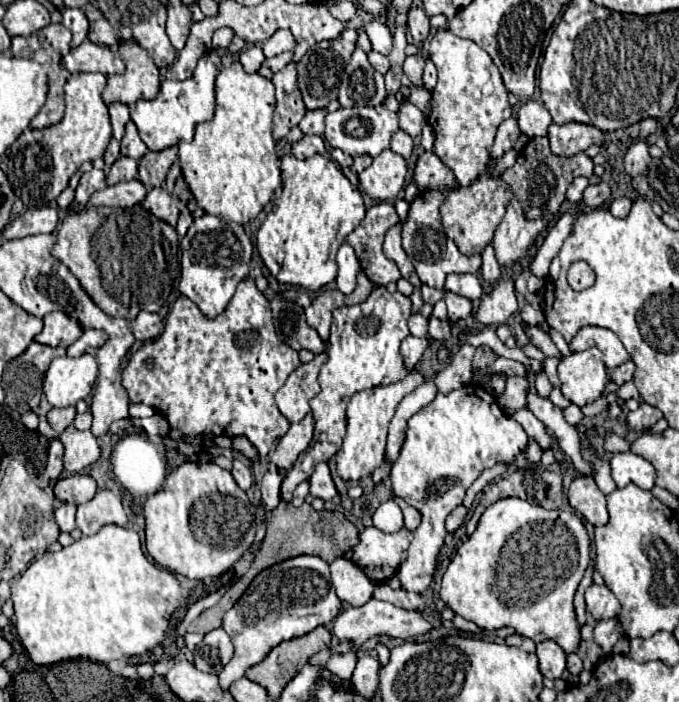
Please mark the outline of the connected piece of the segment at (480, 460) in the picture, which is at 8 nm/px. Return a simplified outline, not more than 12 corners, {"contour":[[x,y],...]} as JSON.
{"contour":[[472,385],[408,421],[390,473],[422,523],[396,573],[432,583],[444,519],[528,435]]}

